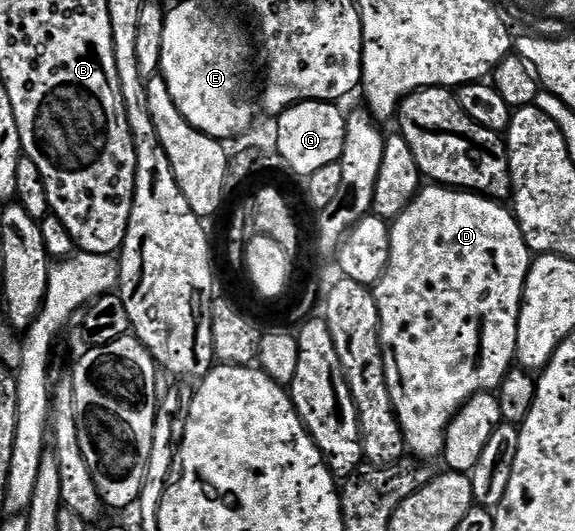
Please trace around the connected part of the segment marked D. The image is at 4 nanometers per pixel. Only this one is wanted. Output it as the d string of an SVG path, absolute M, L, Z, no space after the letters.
M427 185L415 196L415 200L390 224L391 257L383 278L374 285L375 300L379 306L379 340L383 342L389 356L393 375L399 378L397 393L393 394L393 405L403 430L403 442L412 456L423 461L435 461L443 454L447 430L453 417L475 395L498 392L507 374L516 366L517 321L523 304L523 290L531 268L533 253L521 233L521 225L515 220L514 210L498 199L488 199L473 191L460 191L454 187Z

